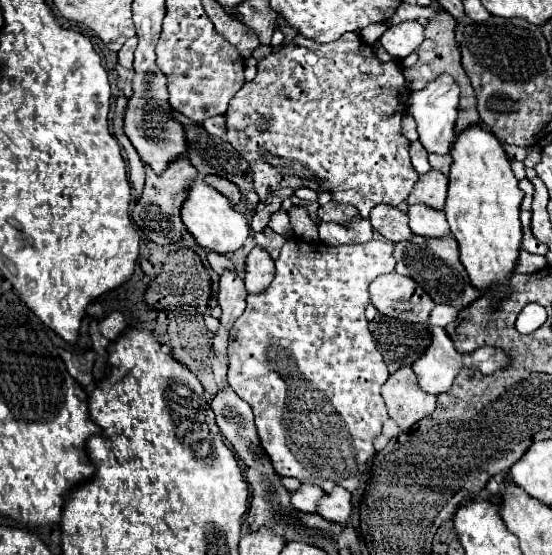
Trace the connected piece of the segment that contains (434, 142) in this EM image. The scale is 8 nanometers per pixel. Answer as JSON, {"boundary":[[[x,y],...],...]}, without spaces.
{"boundary":[[[449,75],[437,77],[433,83],[429,83],[425,89],[411,93],[407,111],[417,121],[419,141],[429,153],[449,153],[451,141],[455,139],[455,119],[457,119],[457,105],[459,105],[459,87]]]}

